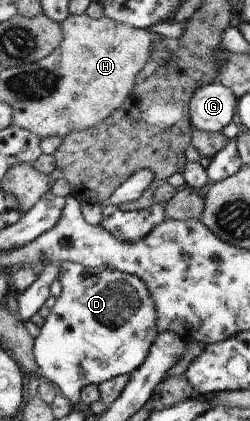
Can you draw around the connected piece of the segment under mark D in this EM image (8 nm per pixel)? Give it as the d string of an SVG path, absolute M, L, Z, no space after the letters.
M72 261L62 262L61 270L62 291L35 338L33 353L41 376L53 382L58 394L74 404L86 385L129 375L144 364L158 333L157 306L147 284L138 275L110 267L87 267Z

